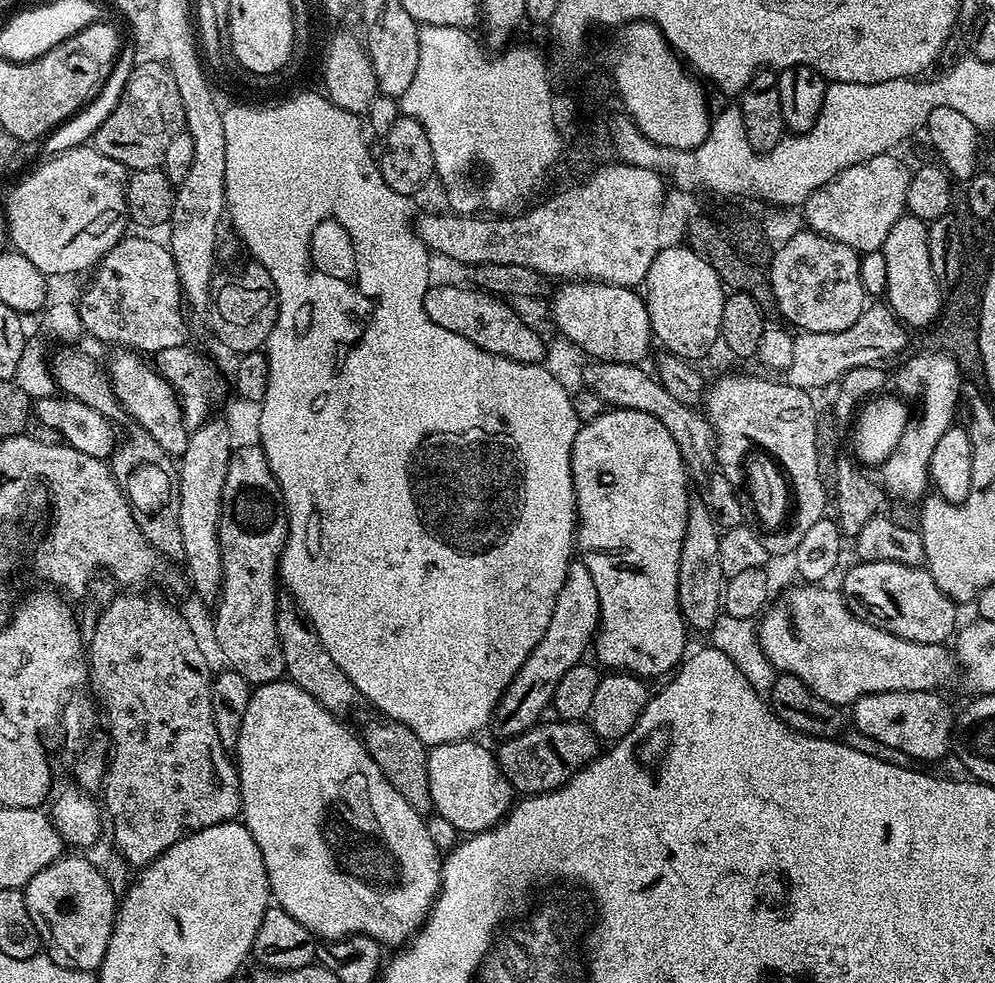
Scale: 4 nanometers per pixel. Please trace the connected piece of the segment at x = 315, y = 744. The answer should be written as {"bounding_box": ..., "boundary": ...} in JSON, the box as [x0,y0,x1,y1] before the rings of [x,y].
{"bounding_box":[234,678,442,946],"boundary":[[[287,678],[253,687],[252,697],[246,706],[246,718],[242,718],[242,730],[234,749],[234,763],[240,774],[242,823],[250,830],[254,842],[258,842],[258,850],[262,850],[271,899],[282,910],[286,910],[290,918],[298,918],[298,922],[302,922],[302,926],[306,926],[306,930],[310,930],[313,936],[324,942],[340,940],[344,936],[369,936],[382,946],[404,946],[420,929],[440,892],[442,852],[436,849],[436,840],[431,830],[424,825],[425,817],[416,812],[414,806],[410,806],[410,802],[406,802],[406,798],[402,798],[394,786],[390,786],[390,782],[386,782],[382,770],[378,770],[374,758],[370,758],[364,748],[363,739],[357,733],[355,736],[340,720],[343,719],[326,711],[322,705],[314,702],[314,698],[310,698],[310,694],[306,694],[306,690]]]}

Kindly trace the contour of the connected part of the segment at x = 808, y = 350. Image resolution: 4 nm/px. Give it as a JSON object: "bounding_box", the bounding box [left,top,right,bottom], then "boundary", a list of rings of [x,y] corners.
{"bounding_box":[796,303,909,390],"boundary":[[[883,303],[865,307],[854,325],[842,331],[800,332],[796,339],[800,342],[800,368],[812,368],[816,376],[816,390],[837,383],[844,374],[864,365],[877,365],[882,359],[898,353],[908,342],[909,331]]]}

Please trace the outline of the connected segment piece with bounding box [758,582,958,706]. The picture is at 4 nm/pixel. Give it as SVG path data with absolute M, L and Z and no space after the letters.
M804 582L800 586L801 588L792 588L788 592L788 612L784 608L775 608L775 606L772 606L759 617L759 638L766 658L772 663L777 673L802 678L802 682L806 682L806 686L810 686L810 690L814 690L814 694L818 694L818 698L826 698L826 702L837 706L851 706L855 704L858 698L869 696L870 694L882 694L883 692L931 692L933 690L940 690L943 689L943 684L952 675L957 675L958 665L955 655L949 649L947 652L947 647L944 644L923 644L922 642L910 642L906 638L898 638L894 634L890 634L886 630L882 630L856 615L849 608L847 600L844 599L843 595L837 589L835 592L832 588L824 588L826 586L823 583Z

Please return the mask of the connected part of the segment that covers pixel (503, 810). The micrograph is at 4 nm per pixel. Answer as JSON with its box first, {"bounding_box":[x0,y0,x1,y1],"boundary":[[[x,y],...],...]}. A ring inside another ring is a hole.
{"bounding_box":[428,738,514,834],"boundary":[[[469,738],[458,742],[437,744],[428,749],[430,798],[435,815],[440,815],[460,834],[484,832],[495,828],[514,803],[514,789],[502,774],[493,749],[479,744],[479,739]]]}

